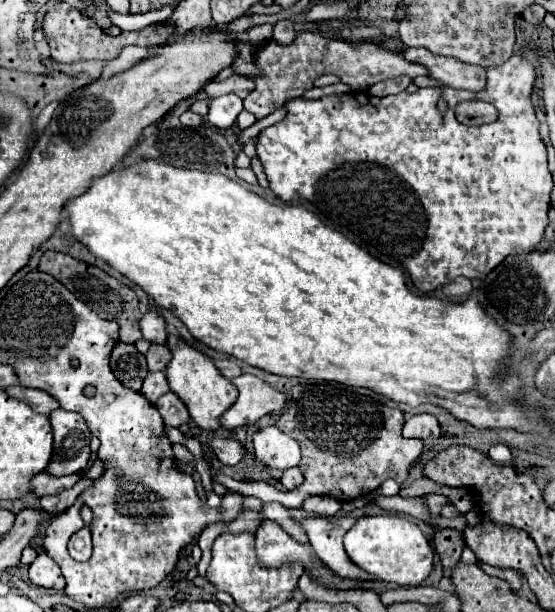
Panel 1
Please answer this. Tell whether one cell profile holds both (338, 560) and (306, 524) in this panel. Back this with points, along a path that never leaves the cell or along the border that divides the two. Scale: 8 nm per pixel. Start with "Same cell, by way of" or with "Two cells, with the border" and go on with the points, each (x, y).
Same cell, by way of (320, 538)

